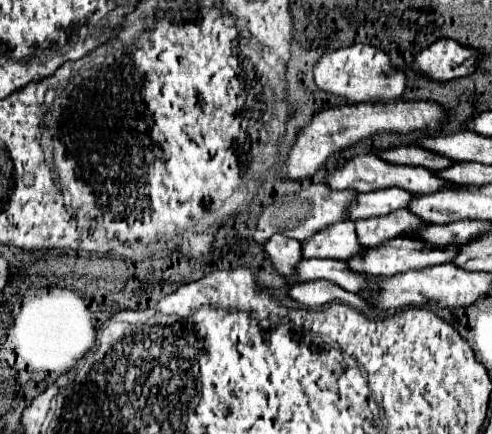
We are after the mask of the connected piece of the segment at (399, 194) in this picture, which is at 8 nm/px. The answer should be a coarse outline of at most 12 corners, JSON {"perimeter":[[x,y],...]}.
{"perimeter":[[396,187],[360,193],[350,219],[406,209],[414,193]]}

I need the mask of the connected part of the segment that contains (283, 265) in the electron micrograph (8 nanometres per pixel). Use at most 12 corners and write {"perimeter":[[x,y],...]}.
{"perimeter":[[286,235],[264,243],[264,253],[284,277],[294,277],[302,243]]}

